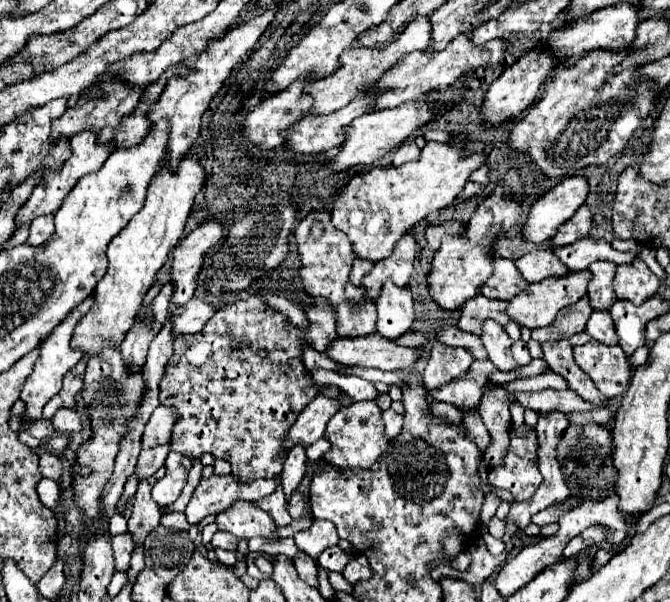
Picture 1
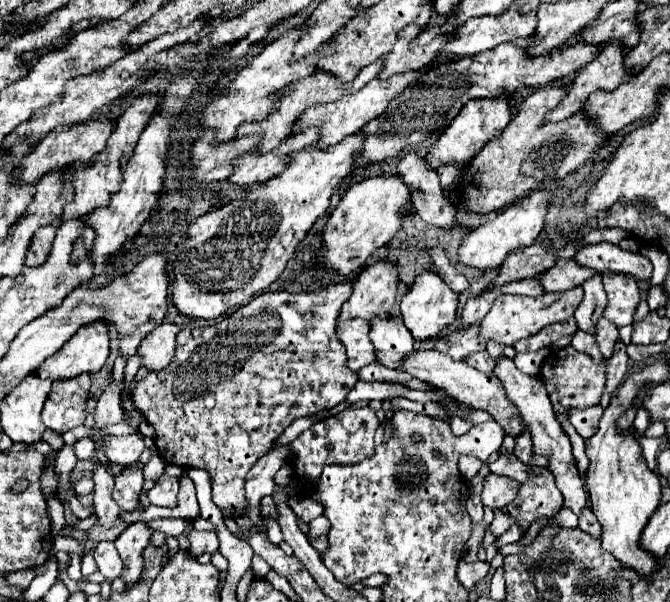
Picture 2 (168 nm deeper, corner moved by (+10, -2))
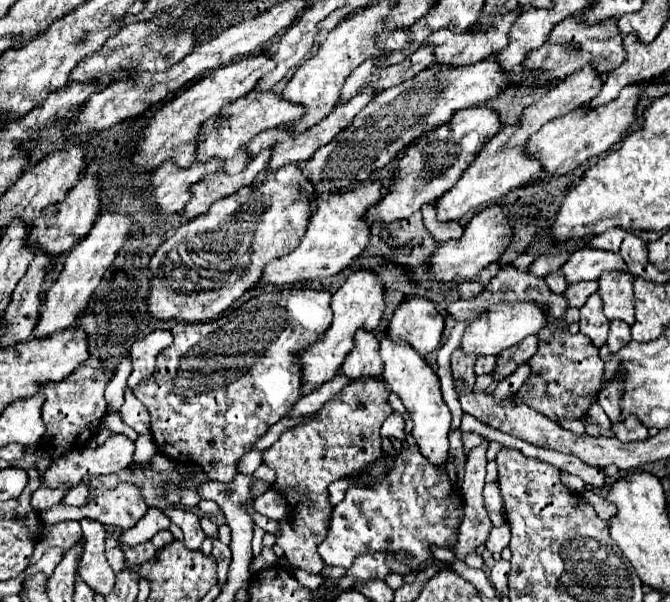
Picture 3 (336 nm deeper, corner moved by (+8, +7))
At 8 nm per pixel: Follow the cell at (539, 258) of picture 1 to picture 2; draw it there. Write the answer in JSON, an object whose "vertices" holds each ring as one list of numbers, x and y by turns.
{"vertices":[[559,258,557,264,549,268,549,272,541,272,537,280,545,288,545,292,563,292,583,284,589,276,593,276,593,270,579,266,575,260]]}

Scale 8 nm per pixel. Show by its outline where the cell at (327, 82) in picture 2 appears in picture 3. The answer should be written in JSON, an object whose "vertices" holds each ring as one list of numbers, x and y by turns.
{"vertices":[[251,91,251,95,237,99,235,103,231,103,231,107,223,107,223,115,219,115,219,119,203,123,197,139,197,163,207,163,209,159,217,157,221,161,223,173,241,173,251,161,243,149,249,139,253,139,259,131,297,121,299,117,303,117,303,113,305,109,301,105,287,103,281,95,275,95,273,91]]}

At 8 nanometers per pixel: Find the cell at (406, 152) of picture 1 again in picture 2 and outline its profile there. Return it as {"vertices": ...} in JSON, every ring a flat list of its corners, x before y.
{"vertices":[[409,150,399,158,397,170,403,176,403,180,415,188,413,196,415,212,433,226,449,228,457,208,443,196,439,176,427,166,425,158]]}

